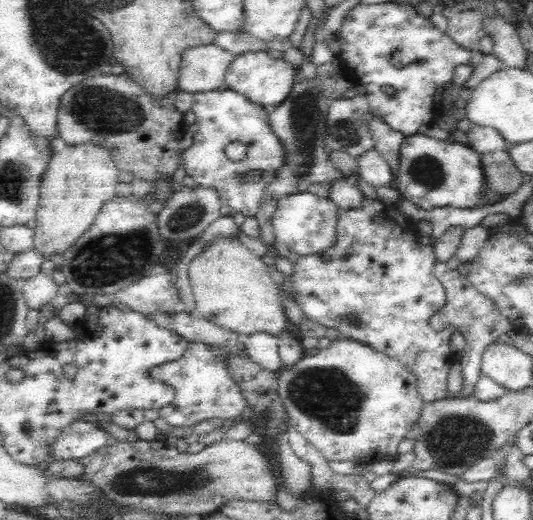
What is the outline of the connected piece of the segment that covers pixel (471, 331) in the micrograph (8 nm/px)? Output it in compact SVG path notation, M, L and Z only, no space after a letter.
M437 262L433 276L445 287L447 297L447 306L432 318L433 329L441 330L446 325L453 325L456 332L460 332L466 339L464 351L457 355L463 375L463 387L461 387L457 398L466 399L474 396L476 384L482 373L480 361L485 346L495 341L499 336L508 334L515 326L509 317L501 312L499 305L493 298L475 290L461 273L456 270L448 270L446 263Z

